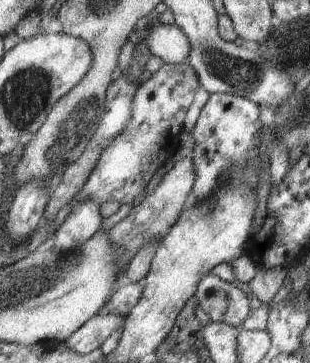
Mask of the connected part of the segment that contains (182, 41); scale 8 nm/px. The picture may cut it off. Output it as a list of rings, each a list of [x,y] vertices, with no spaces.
[[[176,23],[156,24],[152,30],[146,30],[145,38],[150,52],[165,63],[182,64],[182,62],[188,62],[192,42]]]

